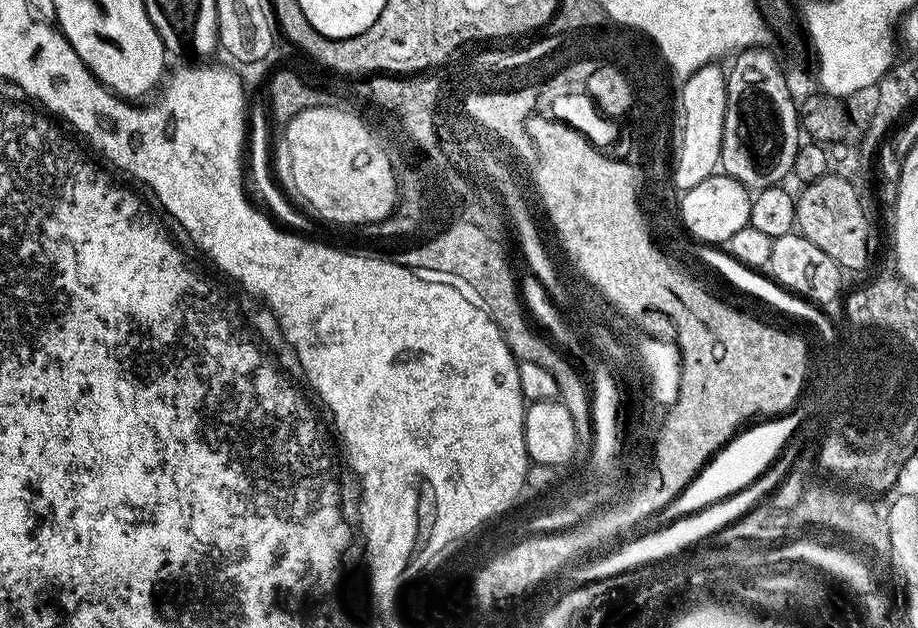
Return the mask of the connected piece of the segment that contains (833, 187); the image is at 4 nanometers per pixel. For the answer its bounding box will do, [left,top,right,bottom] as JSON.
[796,174,872,272]

